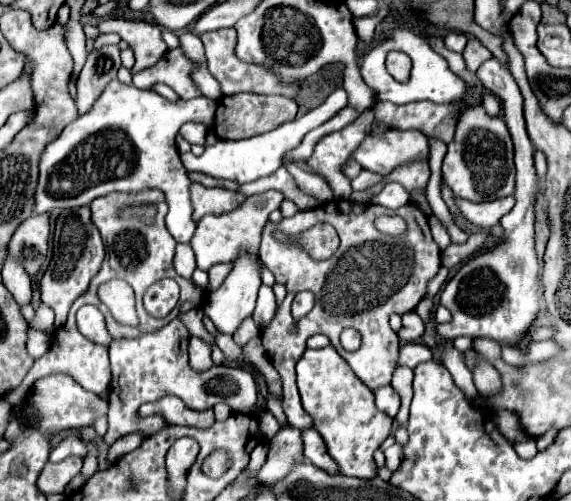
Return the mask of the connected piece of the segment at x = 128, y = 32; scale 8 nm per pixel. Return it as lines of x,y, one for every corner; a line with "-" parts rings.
108,18
98,24
98,30
102,34
114,32
124,42
130,44
130,48
136,56
136,64
132,68
132,74
136,74
148,66
154,66
162,58
162,54
166,52
166,44
164,44
160,28
156,24
122,20
122,18

